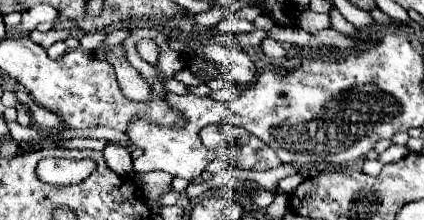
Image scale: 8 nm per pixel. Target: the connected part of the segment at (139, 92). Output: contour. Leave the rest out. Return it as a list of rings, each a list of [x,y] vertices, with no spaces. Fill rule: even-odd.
[[[120,45],[114,47],[106,55],[106,59],[108,59],[108,63],[114,65],[118,85],[122,85],[122,93],[126,93],[134,101],[150,101],[152,99],[150,85],[146,83],[146,79],[142,79],[138,75],[138,71],[134,71],[134,67],[130,67],[130,63],[126,61],[126,55],[124,55]]]

